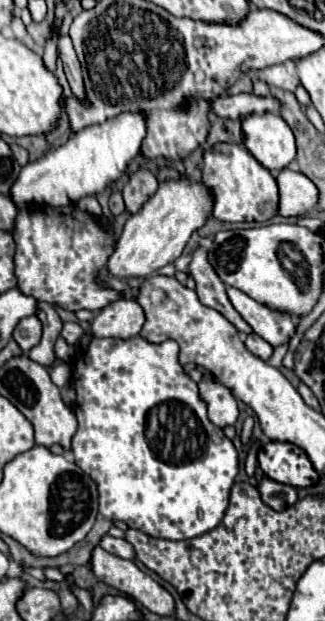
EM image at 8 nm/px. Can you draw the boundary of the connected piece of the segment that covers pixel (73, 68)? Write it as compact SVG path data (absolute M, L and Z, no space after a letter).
M60 35L58 49L60 49L60 57L62 57L62 63L64 63L64 71L66 71L70 87L72 87L72 93L78 101L84 103L86 91L84 91L84 81L82 81L82 69L80 69L80 63L78 63L78 57L76 57L76 51L72 47L70 37Z

